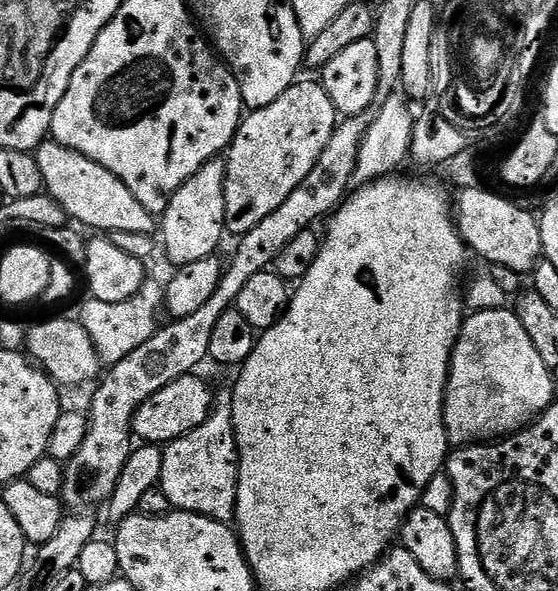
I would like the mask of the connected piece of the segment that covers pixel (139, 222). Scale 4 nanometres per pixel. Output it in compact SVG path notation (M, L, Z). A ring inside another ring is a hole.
M44 142L35 149L37 166L41 170L41 178L46 195L51 196L66 210L68 217L87 228L96 228L96 233L110 234L124 232L125 234L145 234L151 236L156 231L157 220L152 212L145 210L137 198L105 166L85 158L80 152L71 148L63 148L54 142Z

